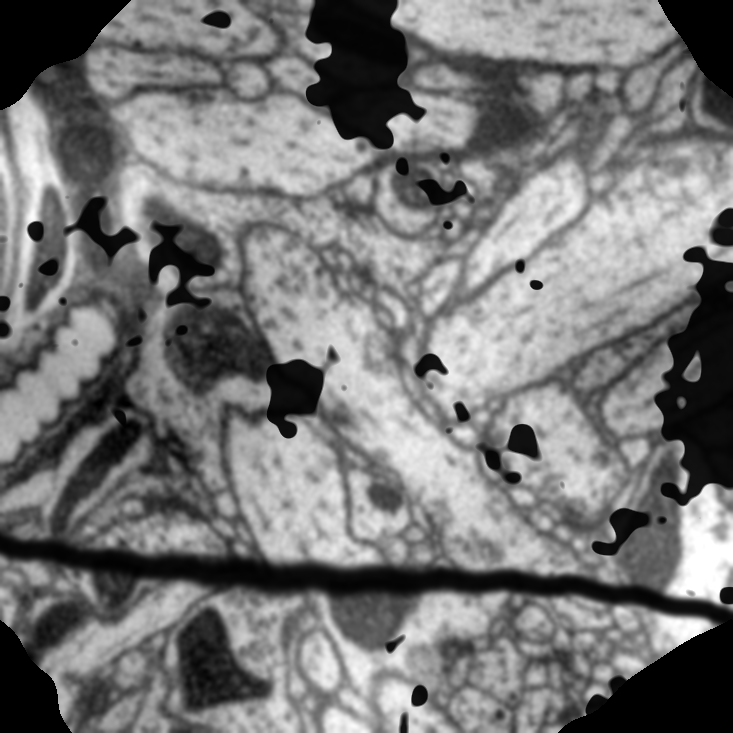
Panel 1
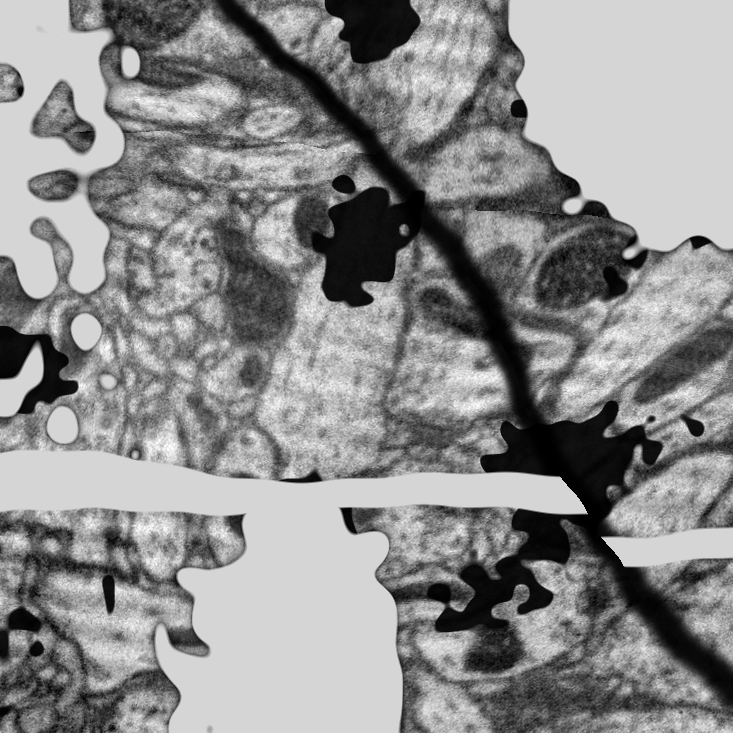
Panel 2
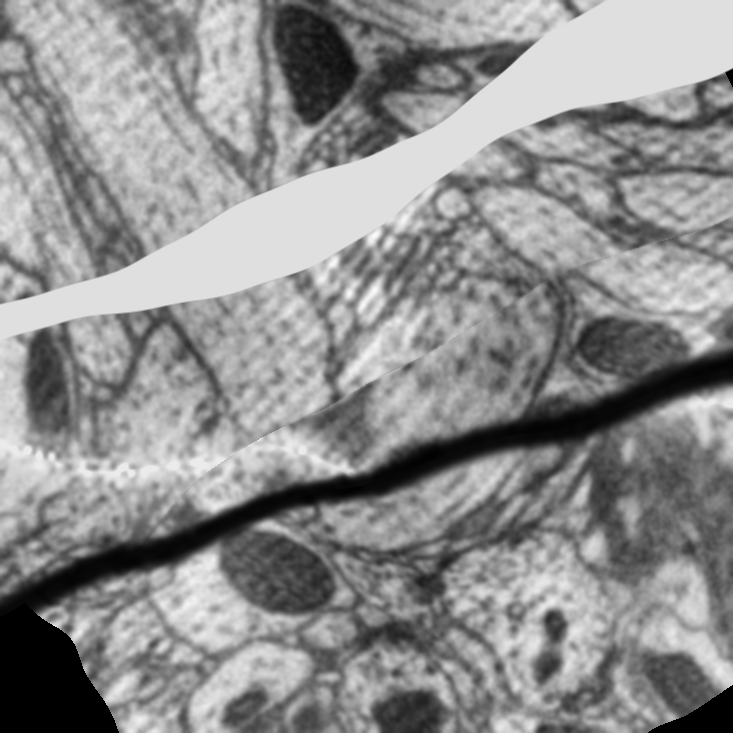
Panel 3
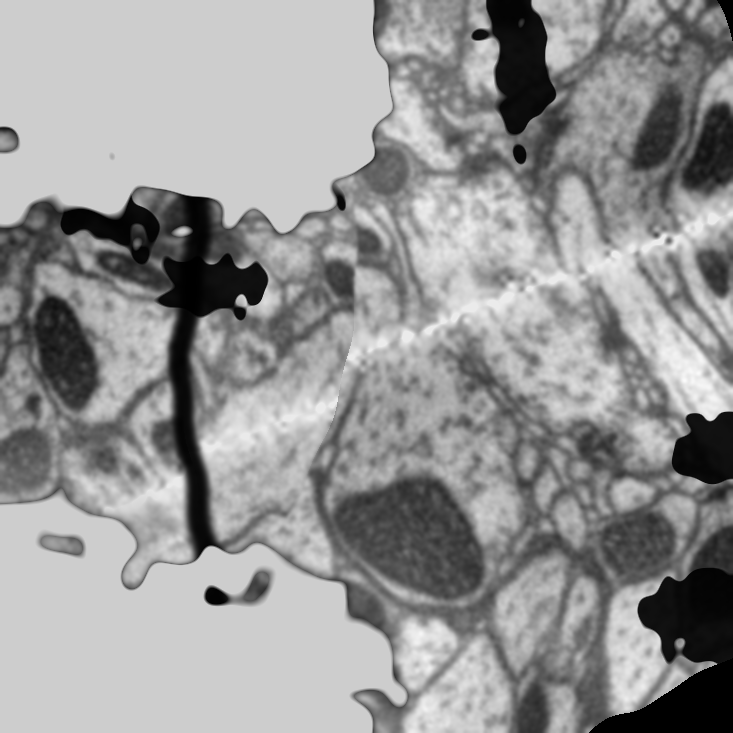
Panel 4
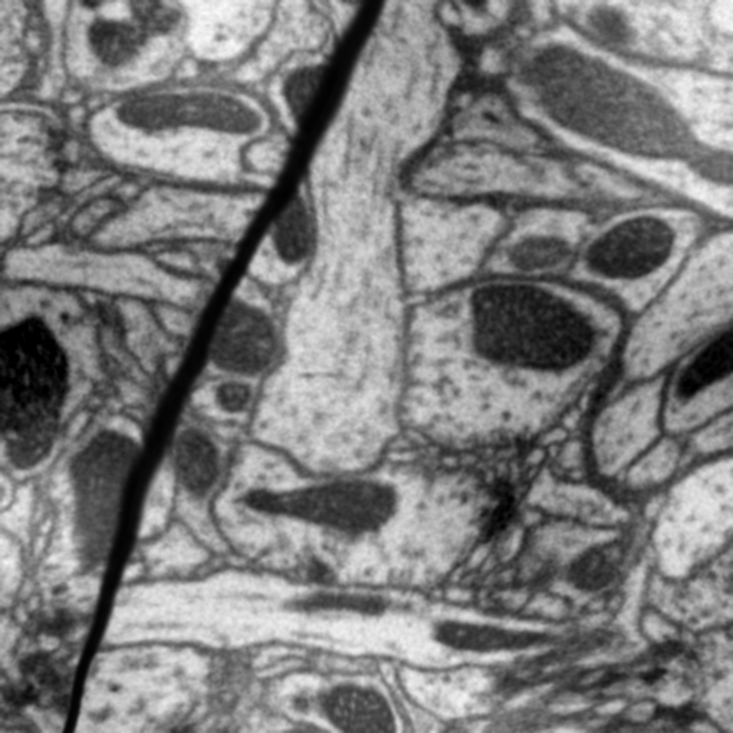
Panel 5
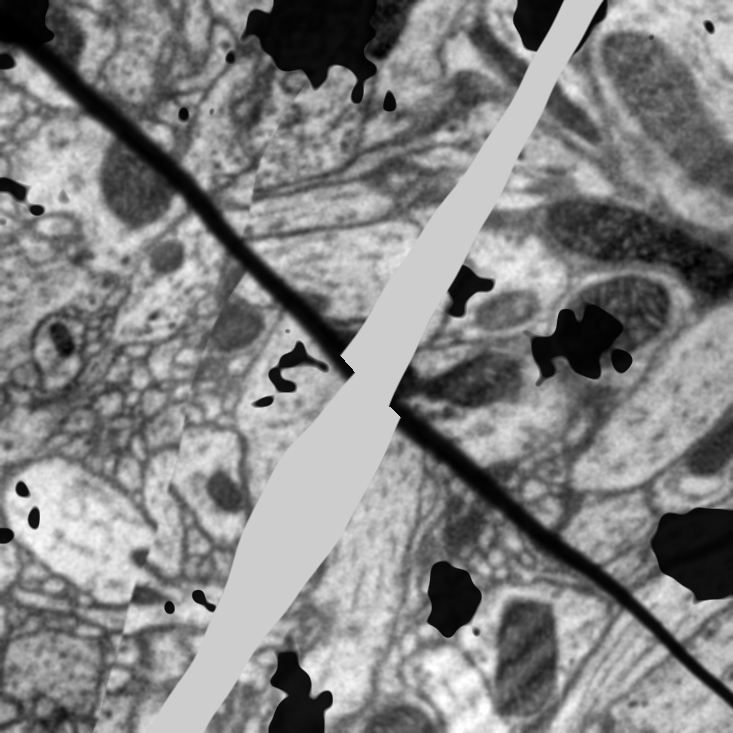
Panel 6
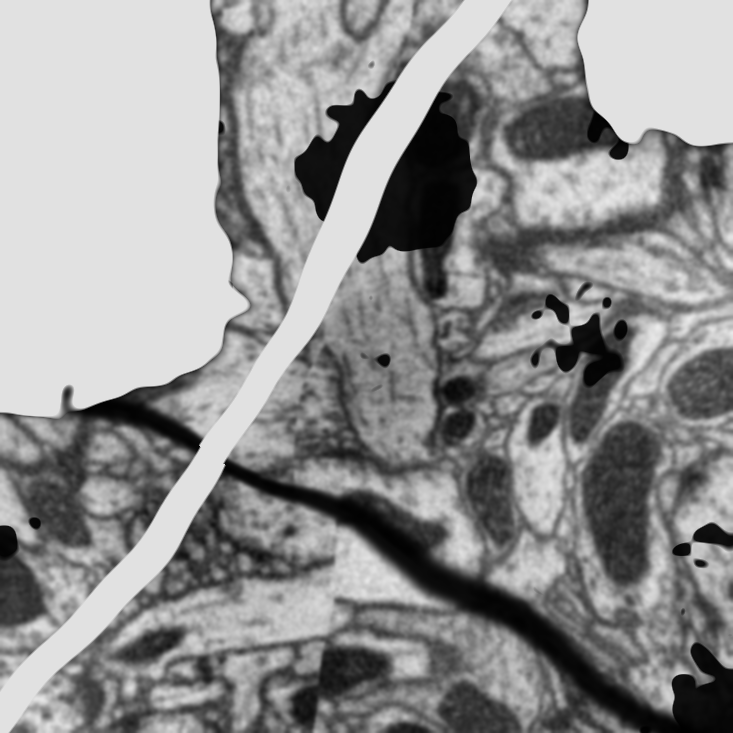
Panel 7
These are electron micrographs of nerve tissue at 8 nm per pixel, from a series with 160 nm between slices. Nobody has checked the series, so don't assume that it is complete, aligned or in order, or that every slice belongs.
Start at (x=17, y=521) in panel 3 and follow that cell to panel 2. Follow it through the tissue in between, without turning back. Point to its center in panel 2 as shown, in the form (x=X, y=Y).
(x=118, y=629)

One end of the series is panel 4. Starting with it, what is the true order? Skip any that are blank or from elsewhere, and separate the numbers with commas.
4, 7, 5, 2, 6, 3, 1

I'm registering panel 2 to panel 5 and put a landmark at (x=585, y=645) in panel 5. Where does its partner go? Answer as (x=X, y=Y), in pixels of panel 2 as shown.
(x=608, y=606)

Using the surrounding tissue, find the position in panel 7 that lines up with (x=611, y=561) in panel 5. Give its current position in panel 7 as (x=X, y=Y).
(x=104, y=553)

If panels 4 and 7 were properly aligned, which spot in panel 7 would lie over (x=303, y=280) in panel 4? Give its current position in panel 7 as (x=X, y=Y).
(x=463, y=394)

